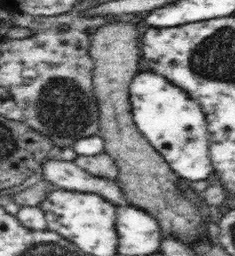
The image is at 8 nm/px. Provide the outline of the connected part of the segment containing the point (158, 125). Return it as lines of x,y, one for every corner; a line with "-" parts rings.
142,66
129,86
132,116
139,133
162,155
171,170
189,182
211,180
210,138
202,107
181,88

